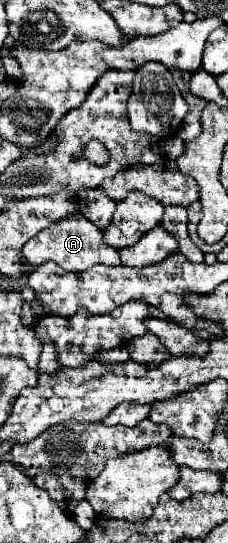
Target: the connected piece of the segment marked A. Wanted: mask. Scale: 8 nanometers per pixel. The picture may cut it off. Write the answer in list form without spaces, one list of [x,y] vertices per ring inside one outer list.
[[[72,213],[56,223],[50,223],[44,231],[28,239],[22,247],[22,255],[32,267],[38,267],[46,261],[54,261],[62,265],[64,271],[86,271],[94,263],[104,263],[104,265],[120,265],[120,257],[116,255],[116,249],[108,247],[102,241],[102,231],[90,223],[84,215]]]

